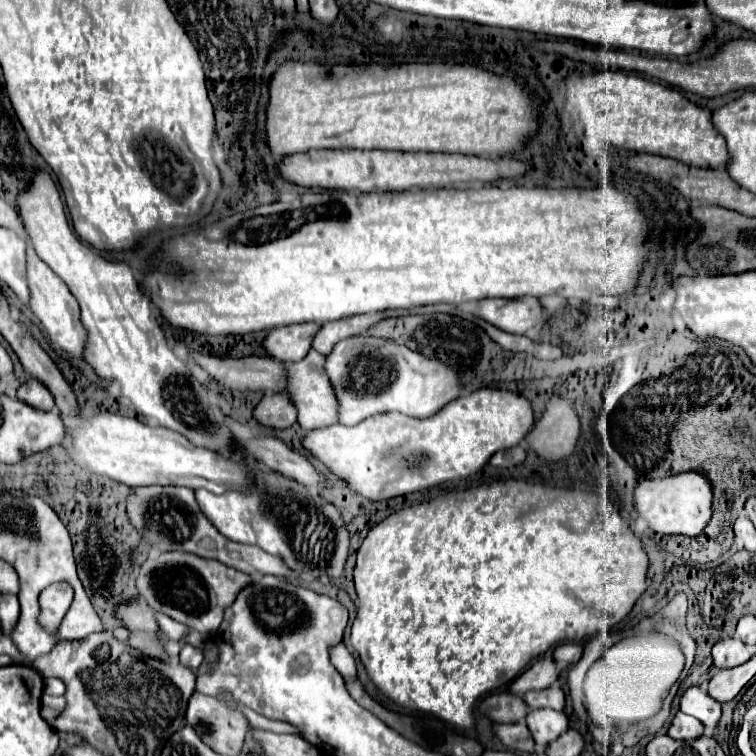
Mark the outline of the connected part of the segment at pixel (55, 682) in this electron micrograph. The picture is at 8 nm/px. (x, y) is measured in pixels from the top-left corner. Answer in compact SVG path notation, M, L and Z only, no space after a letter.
M46 679L46 681L44 681L44 691L46 691L48 695L64 695L66 685L64 685L60 679Z

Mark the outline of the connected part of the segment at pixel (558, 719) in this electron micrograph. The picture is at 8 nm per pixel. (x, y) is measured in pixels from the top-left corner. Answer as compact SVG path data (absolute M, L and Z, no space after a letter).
M532 709L526 717L528 729L536 741L536 747L548 747L560 733L568 731L568 717L554 709Z

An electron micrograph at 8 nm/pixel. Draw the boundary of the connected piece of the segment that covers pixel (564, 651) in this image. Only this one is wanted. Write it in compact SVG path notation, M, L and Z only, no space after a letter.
M562 643L554 649L554 659L558 663L576 663L582 657L584 647L580 643Z

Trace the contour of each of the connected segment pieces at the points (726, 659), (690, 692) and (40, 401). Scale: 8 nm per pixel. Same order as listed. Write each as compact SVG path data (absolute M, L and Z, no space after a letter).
M726 637L726 639L716 641L716 645L712 647L712 659L718 669L736 667L736 665L742 665L744 661L750 659L750 651L740 639Z
M702 685L688 687L680 699L680 711L696 717L704 725L704 733L712 733L722 715L722 703L712 699Z
M30 377L26 383L18 389L20 401L28 401L28 405L36 405L36 409L54 409L54 397L46 389L46 385L34 377Z

